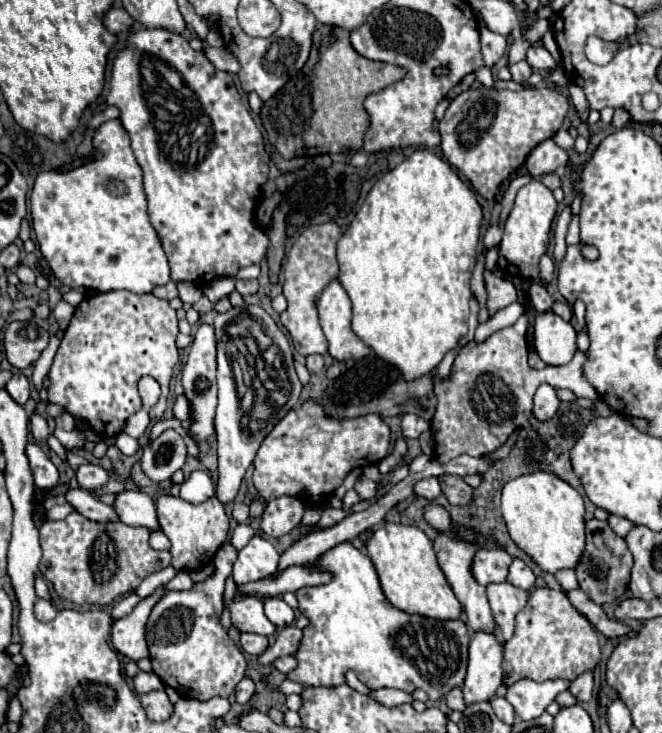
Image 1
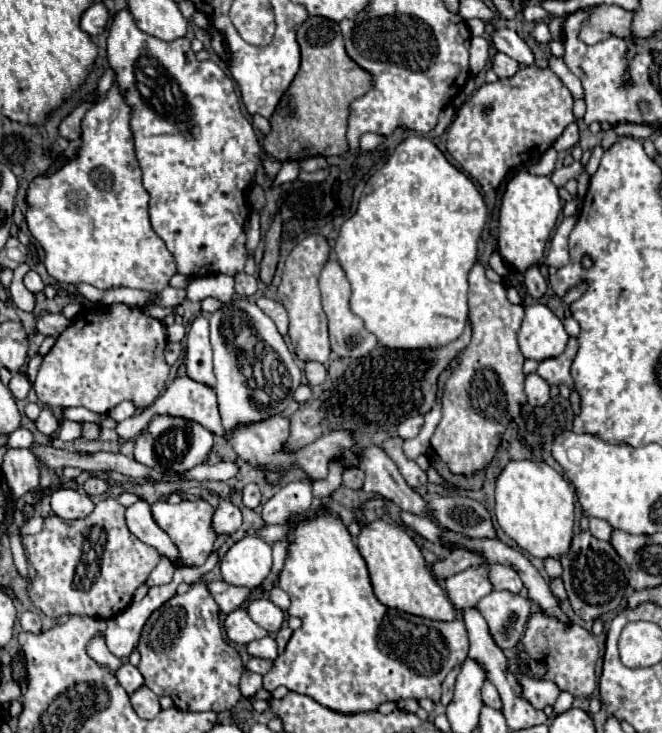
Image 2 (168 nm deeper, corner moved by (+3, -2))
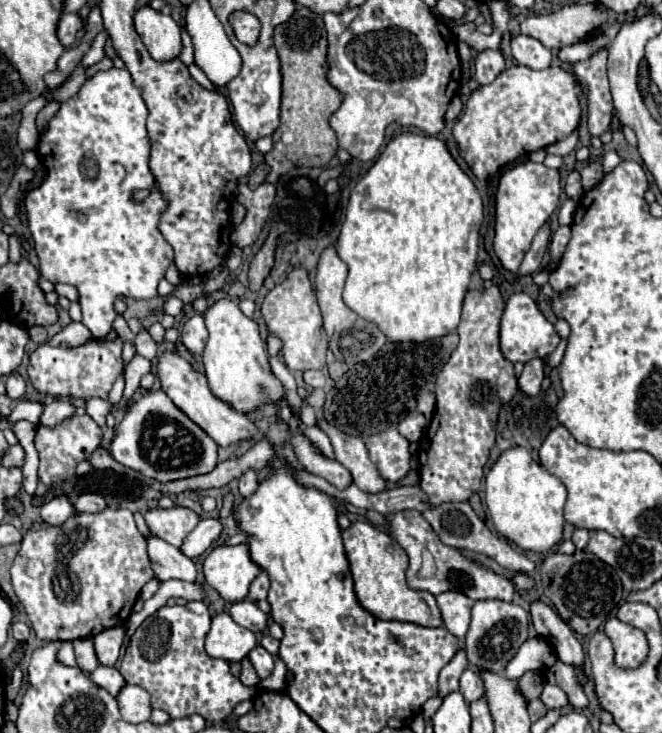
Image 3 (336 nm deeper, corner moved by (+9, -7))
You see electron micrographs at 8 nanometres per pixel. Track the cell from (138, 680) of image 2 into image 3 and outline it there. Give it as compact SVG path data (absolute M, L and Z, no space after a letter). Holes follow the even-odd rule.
M98 665L88 677L90 677L90 681L94 681L98 687L106 689L114 697L120 693L120 689L126 683L116 667L104 667L104 665Z

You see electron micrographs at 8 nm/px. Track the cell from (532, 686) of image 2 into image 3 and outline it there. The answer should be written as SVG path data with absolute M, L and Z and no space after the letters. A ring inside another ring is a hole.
M546 685L540 701L548 707L548 709L562 709L568 705L568 695L558 687L558 685Z

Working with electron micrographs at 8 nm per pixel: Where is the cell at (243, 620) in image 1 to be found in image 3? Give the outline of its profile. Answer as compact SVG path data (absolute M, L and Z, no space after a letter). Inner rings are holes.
M220 613L212 617L210 631L206 635L206 653L212 659L224 659L228 663L242 661L254 647L256 635L232 621L228 613Z

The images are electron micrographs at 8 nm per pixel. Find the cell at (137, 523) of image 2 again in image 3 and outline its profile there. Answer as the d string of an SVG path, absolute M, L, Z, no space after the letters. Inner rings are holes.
M158 537L148 539L148 555L152 559L152 569L160 581L164 579L182 579L188 583L196 581L194 561L184 557L176 547L168 545Z

